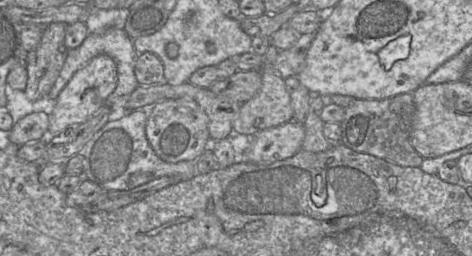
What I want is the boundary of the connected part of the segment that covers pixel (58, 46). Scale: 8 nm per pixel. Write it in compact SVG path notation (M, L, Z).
M56 22L46 25L39 44L27 53L27 98L37 101L46 97L63 67L68 49L64 38L67 25Z

